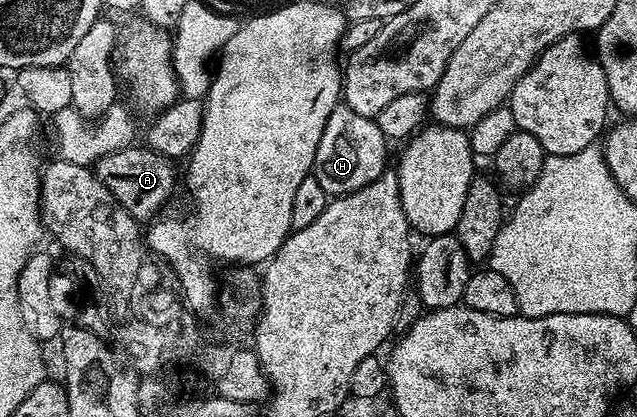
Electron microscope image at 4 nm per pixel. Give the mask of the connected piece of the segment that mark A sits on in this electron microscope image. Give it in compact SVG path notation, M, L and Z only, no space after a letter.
M133 143L127 149L104 155L96 164L96 172L100 183L104 183L108 191L112 191L124 211L131 213L139 223L149 223L165 210L162 208L169 203L174 188L177 185L179 188L180 173L179 170L178 173L174 170L174 165L171 158L154 153L149 147Z

